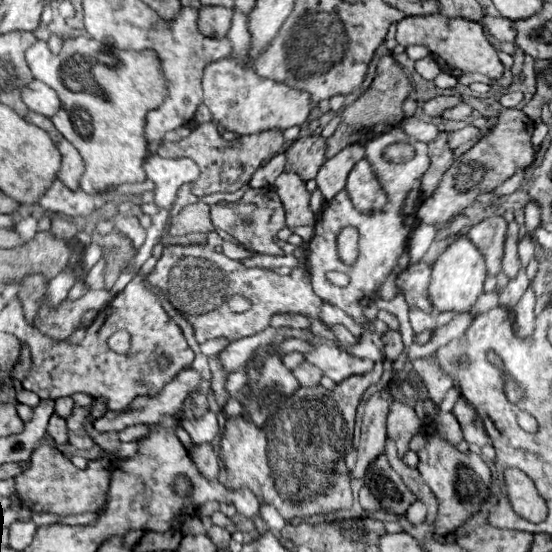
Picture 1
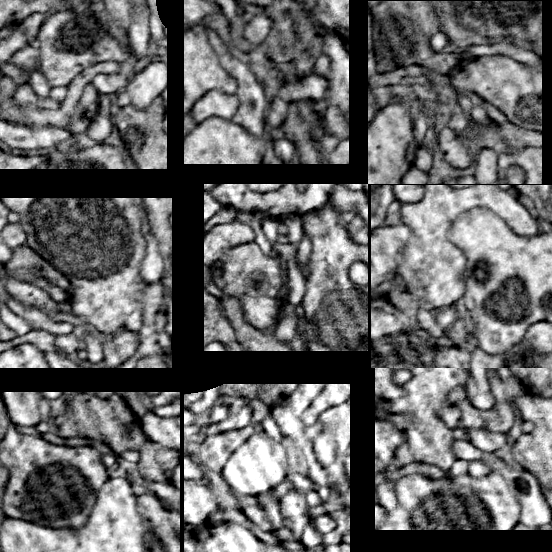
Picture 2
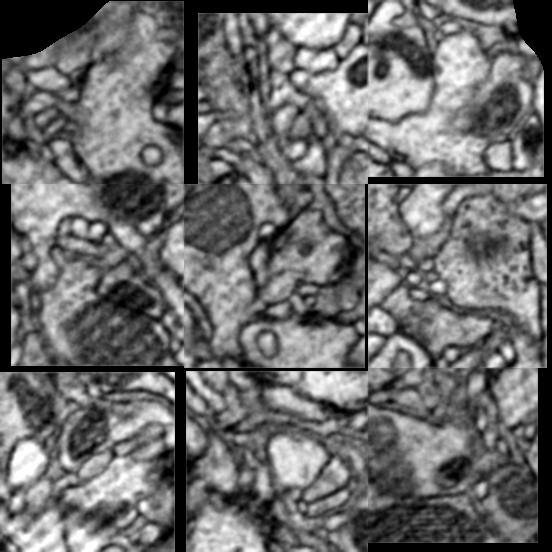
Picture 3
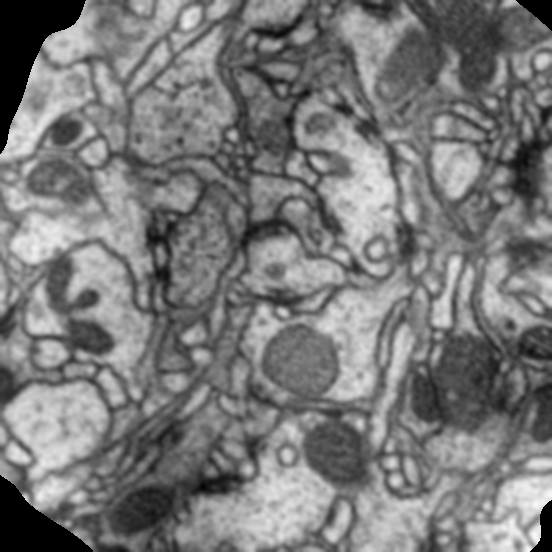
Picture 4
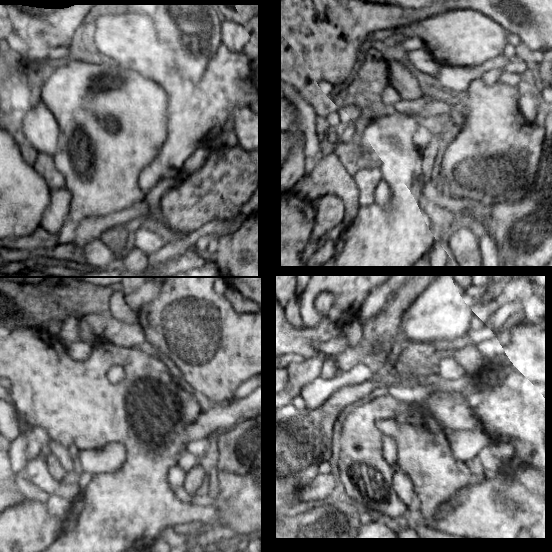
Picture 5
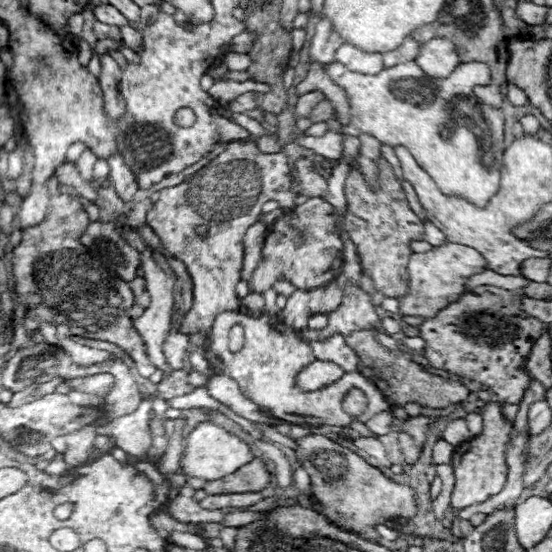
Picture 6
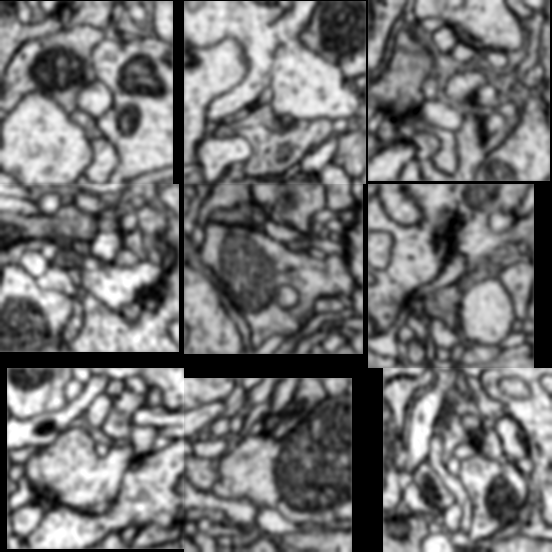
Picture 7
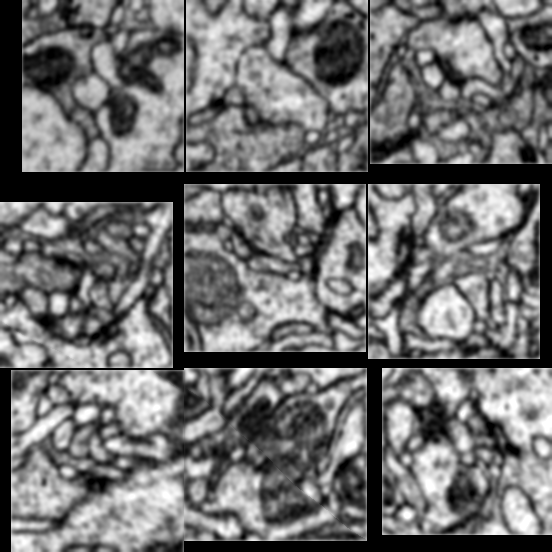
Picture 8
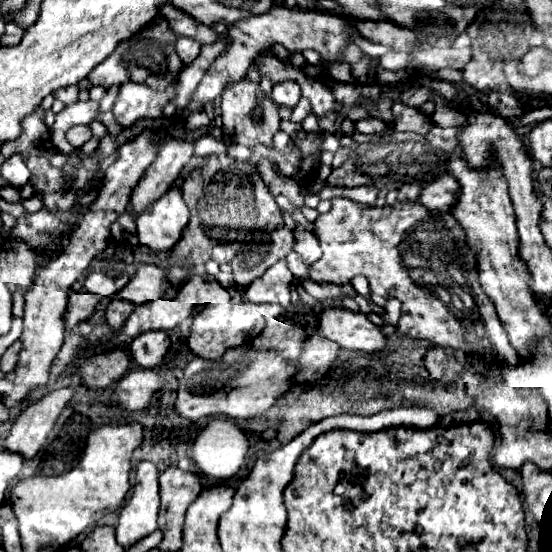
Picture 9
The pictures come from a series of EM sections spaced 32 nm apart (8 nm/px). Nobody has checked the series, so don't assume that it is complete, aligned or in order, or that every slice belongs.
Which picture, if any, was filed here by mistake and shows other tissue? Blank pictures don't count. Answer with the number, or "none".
9

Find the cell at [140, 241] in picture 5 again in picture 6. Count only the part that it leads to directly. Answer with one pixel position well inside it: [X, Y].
[328, 147]

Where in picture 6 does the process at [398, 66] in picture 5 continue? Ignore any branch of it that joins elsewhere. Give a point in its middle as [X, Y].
[416, 427]

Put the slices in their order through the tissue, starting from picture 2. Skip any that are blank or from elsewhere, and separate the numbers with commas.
2, 7, 1, 8, 6, 3, 4, 5

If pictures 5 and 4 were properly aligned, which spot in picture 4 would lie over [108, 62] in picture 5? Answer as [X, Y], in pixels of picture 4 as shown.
[46, 267]

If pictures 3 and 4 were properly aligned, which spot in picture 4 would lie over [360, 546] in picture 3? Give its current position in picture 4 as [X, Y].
[494, 64]

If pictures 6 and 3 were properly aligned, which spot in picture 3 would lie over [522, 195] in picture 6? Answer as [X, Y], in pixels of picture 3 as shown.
[460, 85]

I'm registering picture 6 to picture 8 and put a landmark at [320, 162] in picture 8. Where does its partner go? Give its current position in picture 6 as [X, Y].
[360, 314]

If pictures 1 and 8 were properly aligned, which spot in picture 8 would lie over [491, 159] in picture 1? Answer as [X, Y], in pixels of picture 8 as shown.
[476, 211]

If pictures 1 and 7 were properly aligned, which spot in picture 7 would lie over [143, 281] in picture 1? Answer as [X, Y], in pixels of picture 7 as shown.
[194, 264]

